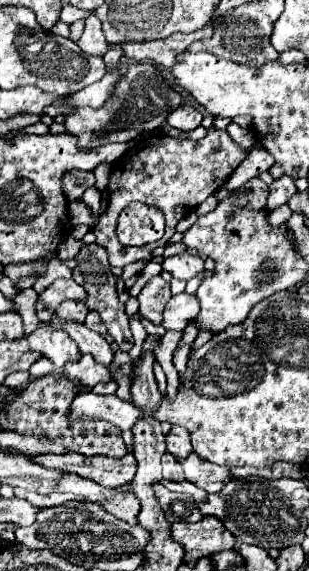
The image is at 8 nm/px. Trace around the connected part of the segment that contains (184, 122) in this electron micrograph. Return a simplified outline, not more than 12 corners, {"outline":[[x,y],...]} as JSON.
{"outline":[[184,104],[168,114],[166,122],[190,132],[200,126],[202,112]]}

